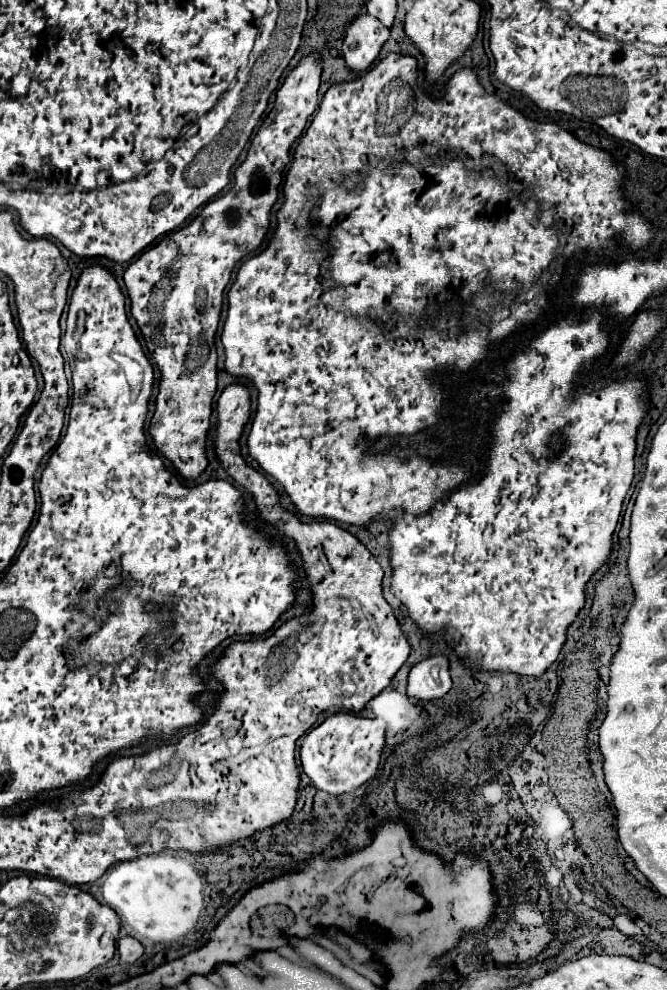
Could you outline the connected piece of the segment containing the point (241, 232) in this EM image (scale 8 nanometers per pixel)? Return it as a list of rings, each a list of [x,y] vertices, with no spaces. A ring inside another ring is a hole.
[[[311,53],[311,55],[307,55],[307,57],[305,57],[305,59],[303,59],[303,61],[301,61],[301,63],[299,63],[291,73],[289,73],[289,77],[287,77],[285,83],[281,85],[281,89],[277,89],[275,107],[269,111],[269,115],[265,117],[265,121],[263,121],[263,125],[261,125],[259,135],[257,135],[257,137],[253,139],[253,143],[249,145],[247,159],[237,167],[233,187],[231,187],[223,197],[217,197],[217,199],[209,201],[209,203],[201,209],[201,213],[199,213],[195,219],[191,219],[189,225],[185,225],[185,227],[181,227],[179,231],[167,235],[161,243],[157,243],[157,245],[151,247],[149,251],[145,251],[137,261],[133,261],[133,263],[127,267],[127,271],[125,271],[125,275],[123,275],[123,281],[125,281],[125,287],[127,287],[127,295],[129,295],[129,299],[131,299],[131,315],[133,315],[133,319],[137,321],[137,325],[139,325],[139,329],[141,329],[141,333],[143,333],[143,339],[145,339],[145,343],[147,343],[147,349],[149,349],[153,361],[155,361],[157,367],[161,369],[159,395],[157,395],[155,415],[153,415],[151,425],[149,425],[149,433],[151,433],[151,437],[153,437],[153,441],[155,441],[155,447],[157,447],[157,449],[159,449],[159,451],[161,451],[161,453],[163,453],[163,455],[165,455],[165,457],[175,465],[175,469],[177,469],[185,479],[197,479],[197,477],[205,471],[205,467],[207,467],[207,435],[209,435],[209,429],[211,429],[213,397],[215,397],[215,391],[217,391],[217,347],[215,347],[215,333],[217,333],[219,317],[221,317],[221,309],[223,309],[223,295],[225,295],[225,289],[227,289],[227,285],[229,285],[229,281],[231,281],[231,273],[233,273],[235,265],[237,265],[243,257],[247,257],[251,251],[259,249],[261,243],[265,241],[267,233],[269,233],[269,227],[271,227],[271,207],[273,207],[275,201],[277,201],[279,185],[281,185],[281,179],[283,179],[283,173],[281,173],[279,169],[285,169],[285,167],[289,165],[289,151],[291,151],[293,143],[301,137],[301,133],[303,133],[303,129],[305,129],[309,117],[311,117],[313,111],[317,109],[319,77],[321,77],[319,55],[317,55],[317,53]],[[163,291],[169,291],[169,297],[167,297],[165,301],[163,301]]]

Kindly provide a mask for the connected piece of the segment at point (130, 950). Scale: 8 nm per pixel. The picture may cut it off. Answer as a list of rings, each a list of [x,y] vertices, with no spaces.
[[[123,937],[117,943],[117,951],[119,951],[121,961],[135,963],[143,955],[143,945],[137,939],[133,939],[133,937]]]

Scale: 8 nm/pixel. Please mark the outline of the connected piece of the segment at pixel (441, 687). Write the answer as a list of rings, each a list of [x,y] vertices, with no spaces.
[[[443,655],[417,663],[409,673],[407,697],[419,701],[435,701],[451,689],[449,661]]]

